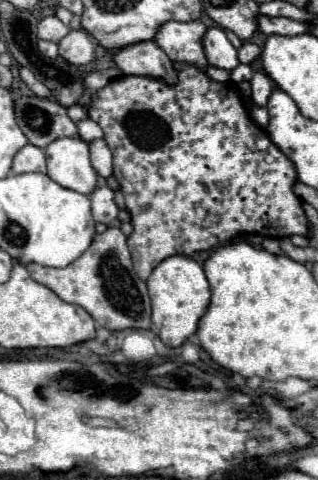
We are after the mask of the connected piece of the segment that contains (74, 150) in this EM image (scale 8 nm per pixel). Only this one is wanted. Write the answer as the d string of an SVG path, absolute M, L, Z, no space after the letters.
M80 136L58 138L46 146L48 176L64 188L90 194L96 188L96 172L90 164L88 142Z

